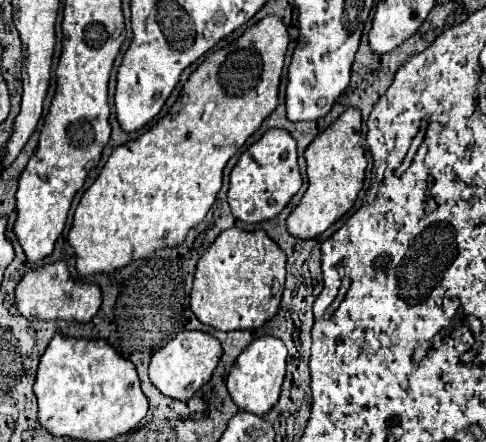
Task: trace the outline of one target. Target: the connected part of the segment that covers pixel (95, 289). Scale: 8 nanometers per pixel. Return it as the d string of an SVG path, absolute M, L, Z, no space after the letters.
M66 261L42 265L38 269L26 269L22 281L16 287L16 303L28 319L66 319L66 321L90 321L102 305L102 293L96 283L74 281L68 273Z

